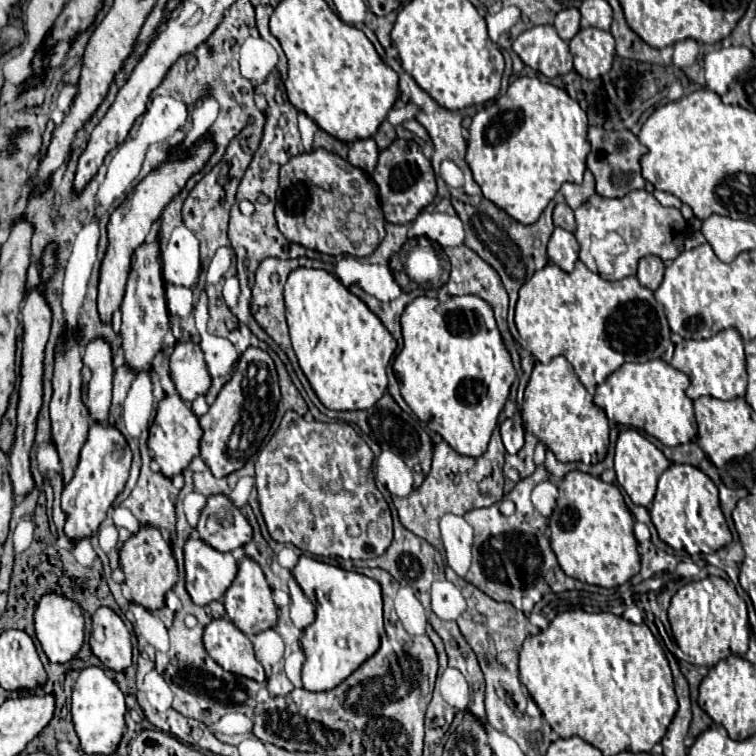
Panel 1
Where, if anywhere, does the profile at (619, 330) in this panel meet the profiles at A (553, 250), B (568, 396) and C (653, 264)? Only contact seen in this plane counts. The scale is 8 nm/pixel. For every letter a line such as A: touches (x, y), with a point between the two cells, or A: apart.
A: touches (561, 268)
B: touches (571, 367)
C: touches (642, 284)

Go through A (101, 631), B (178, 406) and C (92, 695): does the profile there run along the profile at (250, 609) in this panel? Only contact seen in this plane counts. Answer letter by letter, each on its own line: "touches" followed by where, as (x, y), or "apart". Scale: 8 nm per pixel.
A: apart
B: apart
C: apart

